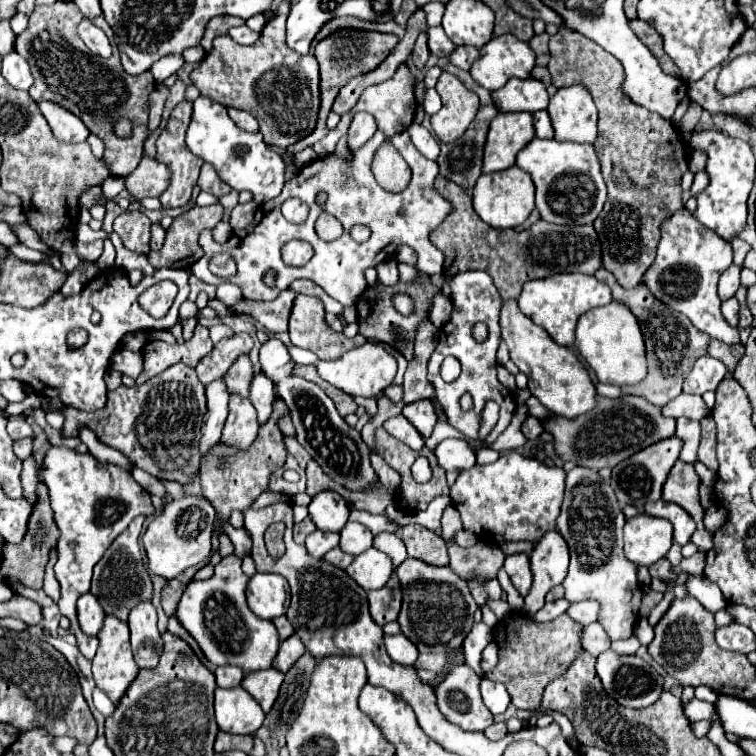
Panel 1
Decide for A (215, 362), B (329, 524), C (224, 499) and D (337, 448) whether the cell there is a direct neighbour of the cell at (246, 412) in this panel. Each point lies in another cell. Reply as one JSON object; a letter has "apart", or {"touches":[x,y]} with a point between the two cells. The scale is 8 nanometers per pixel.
{"A":"apart","B":"apart","C":{"touches":[237,448]},"D":"apart"}

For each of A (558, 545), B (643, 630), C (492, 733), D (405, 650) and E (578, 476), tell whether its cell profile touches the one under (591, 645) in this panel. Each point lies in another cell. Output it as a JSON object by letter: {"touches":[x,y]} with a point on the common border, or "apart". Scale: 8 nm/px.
{"A":"apart","B":"apart","C":"apart","D":"apart","E":{"touches":[605,631]}}

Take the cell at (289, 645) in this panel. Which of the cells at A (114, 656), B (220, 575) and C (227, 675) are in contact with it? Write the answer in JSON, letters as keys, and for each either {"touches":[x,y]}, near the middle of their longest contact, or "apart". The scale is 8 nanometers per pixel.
{"A":"apart","B":{"touches":[276,653]},"C":"apart"}

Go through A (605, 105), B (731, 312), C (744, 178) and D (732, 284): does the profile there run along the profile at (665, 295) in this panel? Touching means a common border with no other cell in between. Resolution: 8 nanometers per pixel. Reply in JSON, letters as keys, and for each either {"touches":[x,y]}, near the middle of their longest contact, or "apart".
{"A":{"touches":[657,242]},"B":{"touches":[724,317]},"C":{"touches":[710,228]},"D":{"touches":[718,281]}}

